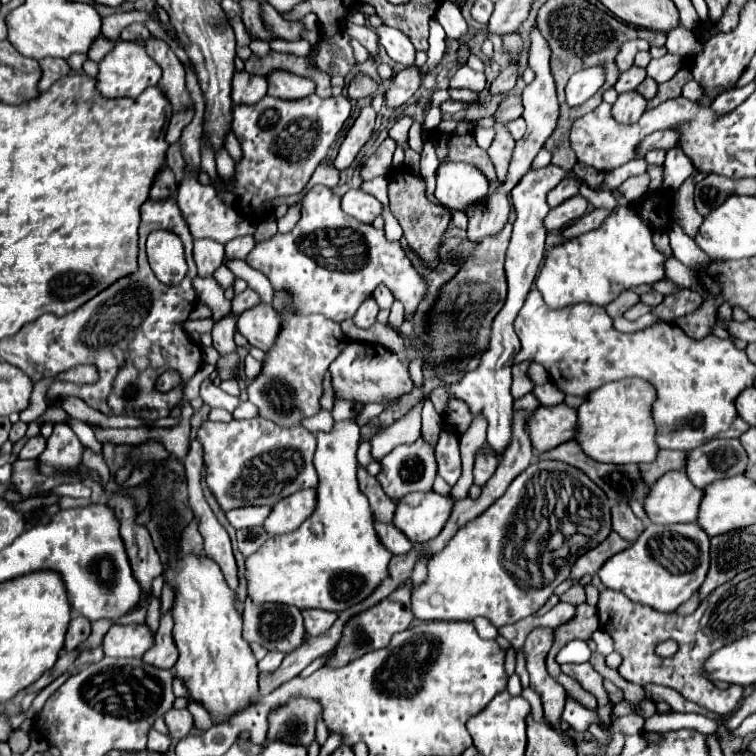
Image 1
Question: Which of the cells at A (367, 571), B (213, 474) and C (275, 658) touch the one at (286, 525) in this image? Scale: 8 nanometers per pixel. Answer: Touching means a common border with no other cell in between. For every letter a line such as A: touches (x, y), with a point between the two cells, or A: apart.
A: touches (302, 522)
B: touches (293, 494)
C: apart

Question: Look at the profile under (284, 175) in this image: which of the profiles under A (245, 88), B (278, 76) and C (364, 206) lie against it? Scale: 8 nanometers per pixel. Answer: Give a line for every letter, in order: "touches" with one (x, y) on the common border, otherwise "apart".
A: touches (250, 104)
B: touches (290, 100)
C: apart

